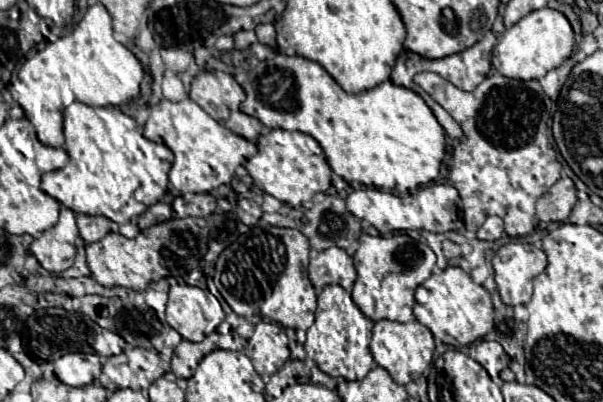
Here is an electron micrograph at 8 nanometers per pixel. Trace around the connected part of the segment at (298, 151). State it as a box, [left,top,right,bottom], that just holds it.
[244,128,332,206]

